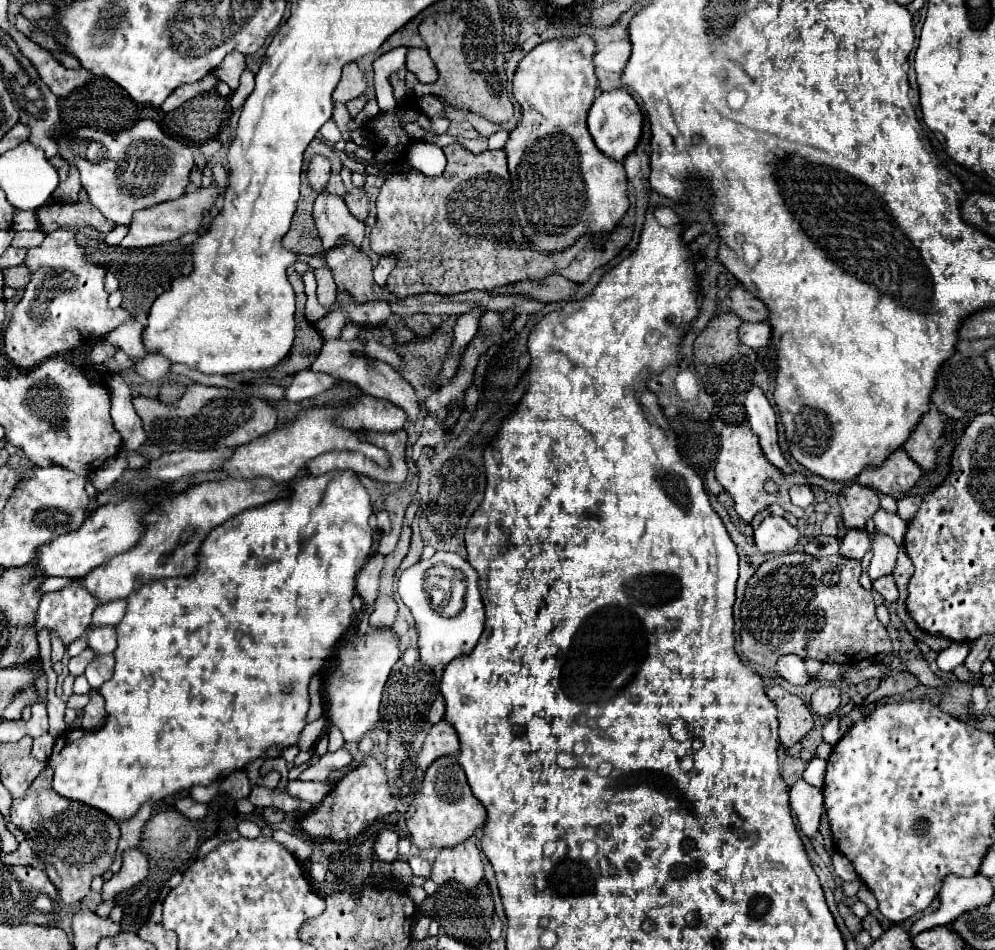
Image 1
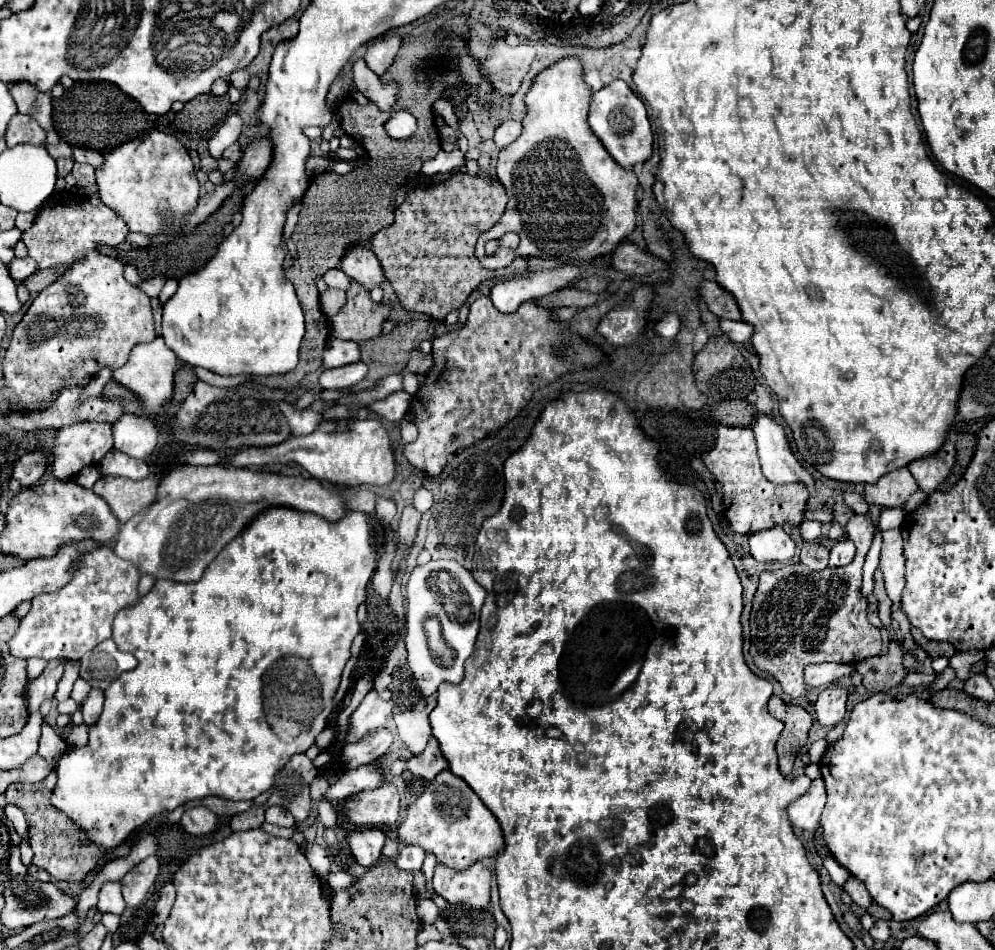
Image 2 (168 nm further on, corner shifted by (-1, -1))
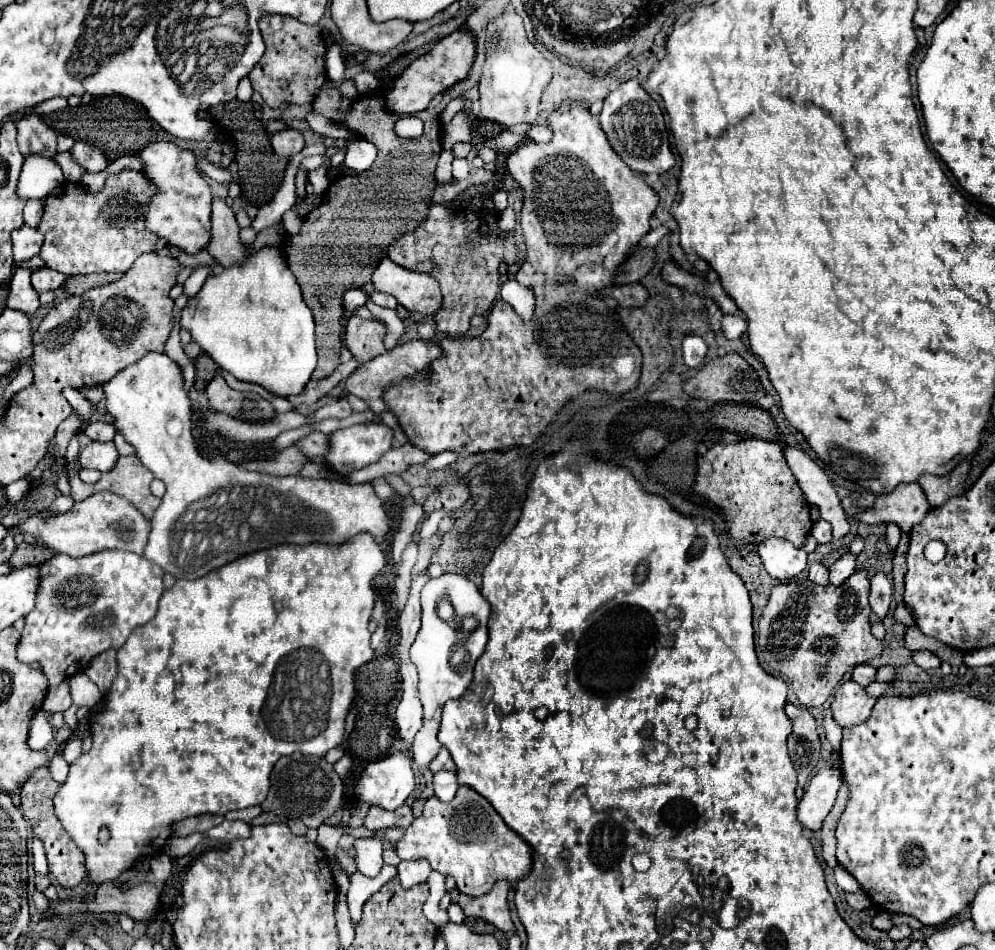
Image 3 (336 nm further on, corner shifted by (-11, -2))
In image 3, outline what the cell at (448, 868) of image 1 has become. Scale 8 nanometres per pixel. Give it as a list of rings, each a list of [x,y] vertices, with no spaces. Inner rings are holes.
[[[497,881],[491,893],[483,897],[459,895],[459,905],[467,917],[491,923],[503,933],[509,933],[509,931],[515,933],[515,925],[511,923],[511,915],[509,915],[507,895],[509,895],[509,883]]]

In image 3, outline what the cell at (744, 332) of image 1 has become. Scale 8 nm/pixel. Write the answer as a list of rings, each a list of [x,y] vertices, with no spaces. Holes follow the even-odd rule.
[[[723,315],[721,329],[723,329],[723,335],[727,339],[739,339],[745,333],[747,323],[739,315]]]

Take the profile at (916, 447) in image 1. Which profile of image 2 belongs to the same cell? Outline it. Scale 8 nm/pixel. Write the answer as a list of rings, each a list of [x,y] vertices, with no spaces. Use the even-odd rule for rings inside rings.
[[[947,438],[945,444],[933,456],[913,460],[907,468],[911,470],[919,488],[923,488],[929,494],[949,476],[949,470],[953,466],[953,462],[955,462],[955,446]]]

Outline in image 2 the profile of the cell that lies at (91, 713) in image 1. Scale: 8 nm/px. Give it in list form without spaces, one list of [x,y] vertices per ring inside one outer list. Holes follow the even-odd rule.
[[[91,688],[89,696],[81,704],[81,710],[83,710],[83,722],[85,724],[93,724],[99,718],[101,710],[103,710],[103,690]]]

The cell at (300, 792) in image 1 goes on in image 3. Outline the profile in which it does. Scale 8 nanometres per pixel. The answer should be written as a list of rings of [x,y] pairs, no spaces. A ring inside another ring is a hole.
[[[393,753],[365,767],[357,781],[357,799],[381,809],[401,807],[415,789],[413,759],[409,753]]]

